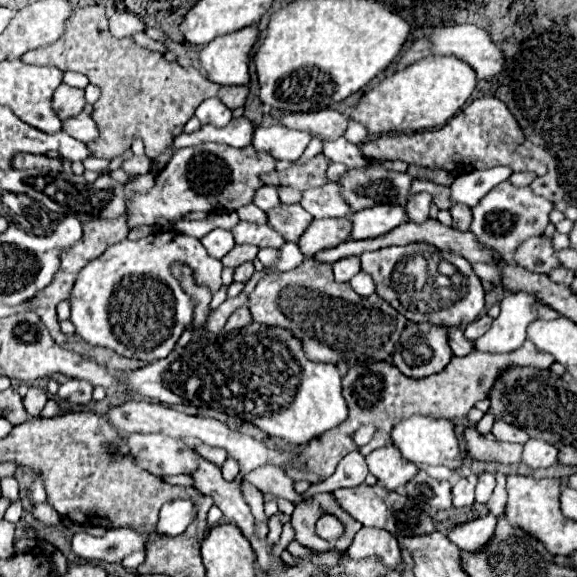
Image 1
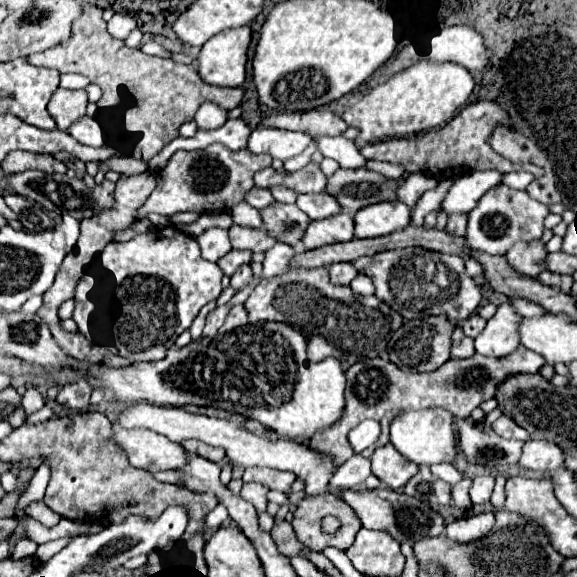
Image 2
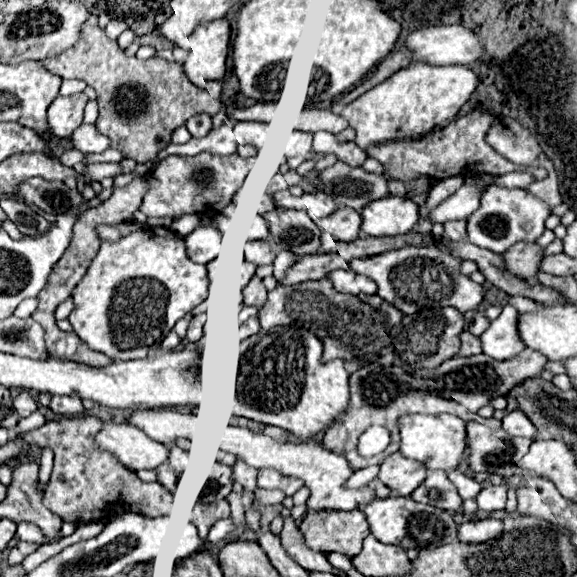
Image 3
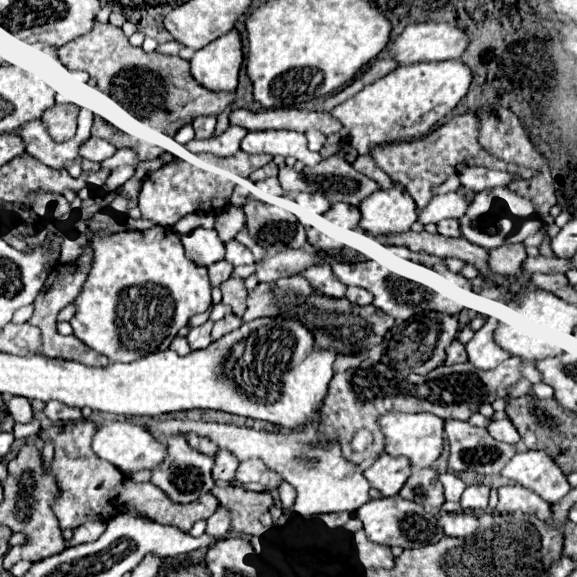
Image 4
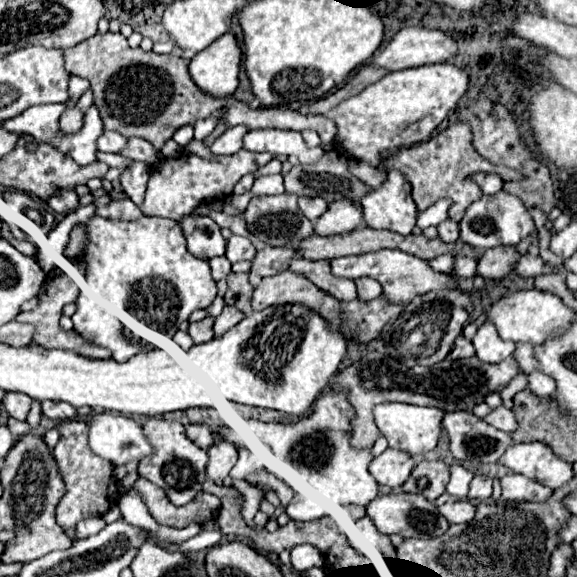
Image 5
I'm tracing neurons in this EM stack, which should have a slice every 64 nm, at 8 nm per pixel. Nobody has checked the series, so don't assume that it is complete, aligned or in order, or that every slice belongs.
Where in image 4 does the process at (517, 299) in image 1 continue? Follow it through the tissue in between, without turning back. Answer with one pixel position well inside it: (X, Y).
(483, 351)

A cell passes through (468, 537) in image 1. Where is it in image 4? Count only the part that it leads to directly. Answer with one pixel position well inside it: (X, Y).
(455, 526)

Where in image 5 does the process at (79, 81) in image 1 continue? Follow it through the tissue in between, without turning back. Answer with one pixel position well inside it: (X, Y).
(78, 86)

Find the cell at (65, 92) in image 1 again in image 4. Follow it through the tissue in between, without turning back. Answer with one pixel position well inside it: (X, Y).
(61, 120)

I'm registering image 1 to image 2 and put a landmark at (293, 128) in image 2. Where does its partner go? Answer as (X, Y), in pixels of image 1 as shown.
(293, 128)

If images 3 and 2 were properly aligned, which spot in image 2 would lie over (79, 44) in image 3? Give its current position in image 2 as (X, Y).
(78, 40)

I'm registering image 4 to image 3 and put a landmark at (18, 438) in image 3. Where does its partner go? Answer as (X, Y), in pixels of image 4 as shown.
(17, 442)

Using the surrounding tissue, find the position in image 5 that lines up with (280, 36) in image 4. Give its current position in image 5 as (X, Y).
(282, 34)

